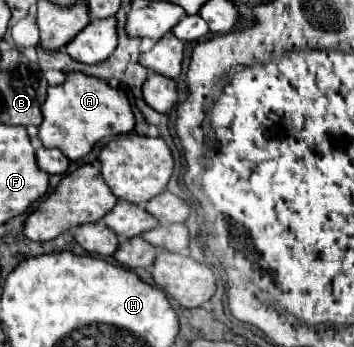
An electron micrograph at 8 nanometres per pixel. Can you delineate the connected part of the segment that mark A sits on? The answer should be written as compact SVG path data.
M82 72L68 74L64 84L48 90L42 114L44 122L38 132L42 144L46 148L60 148L70 160L84 158L102 138L130 134L136 124L130 100L122 88L112 88L106 80L92 78Z

